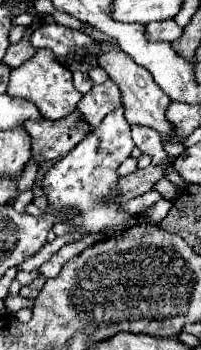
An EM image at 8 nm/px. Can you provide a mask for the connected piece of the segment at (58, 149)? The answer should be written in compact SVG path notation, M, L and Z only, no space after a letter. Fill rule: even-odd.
M77 110L71 116L55 120L55 122L27 120L21 124L21 128L31 136L31 154L37 164L63 158L89 132L89 128L79 120Z

